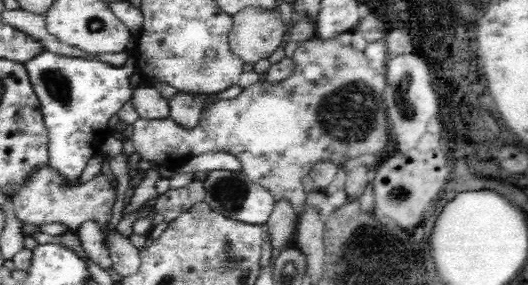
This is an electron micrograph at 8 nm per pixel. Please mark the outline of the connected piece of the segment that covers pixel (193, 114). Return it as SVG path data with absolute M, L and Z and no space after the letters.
M239 85L230 86L222 92L216 92L216 94L202 94L202 93L190 93L177 91L176 94L172 94L168 101L168 110L170 114L168 116L184 128L192 128L196 124L203 106L212 101L230 100L230 98L236 98L242 89Z

